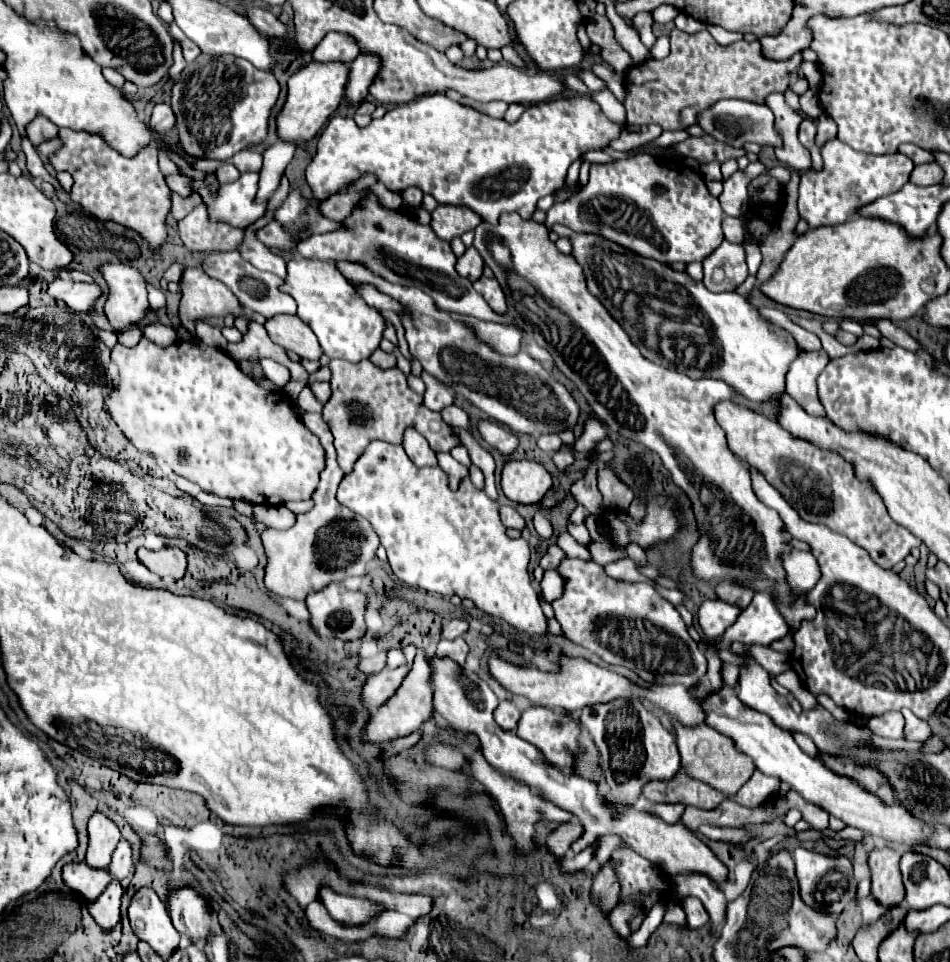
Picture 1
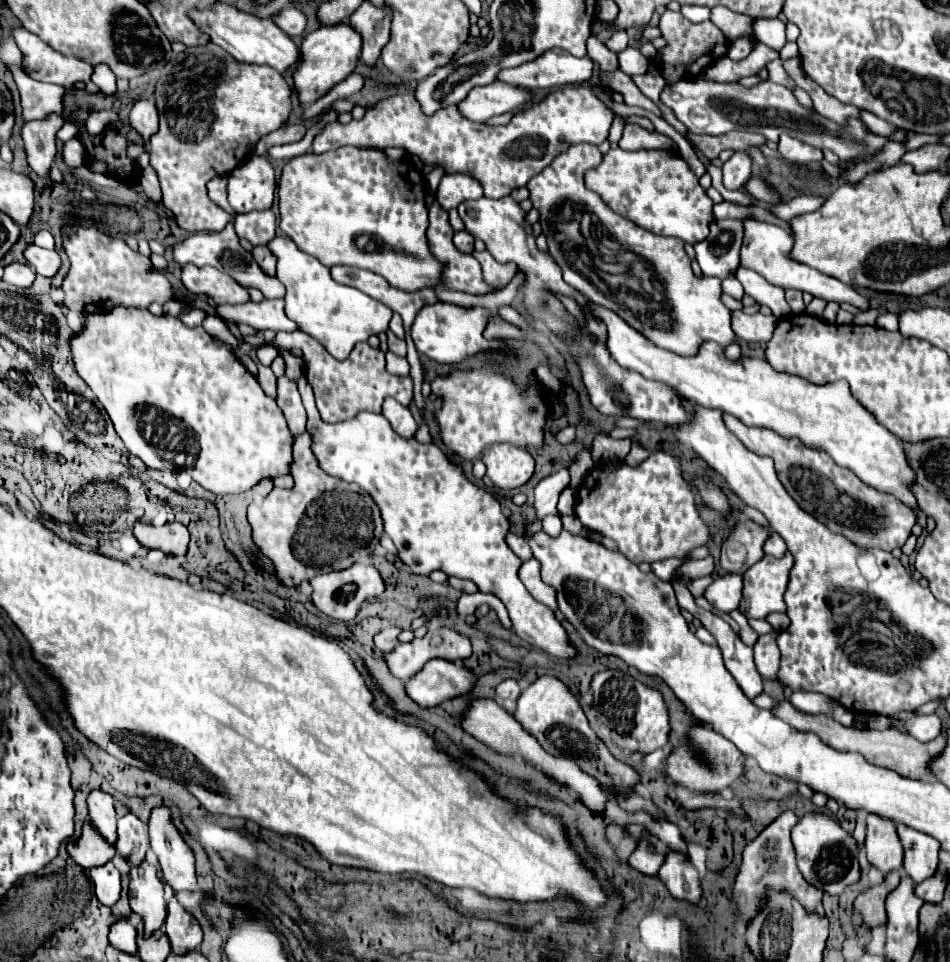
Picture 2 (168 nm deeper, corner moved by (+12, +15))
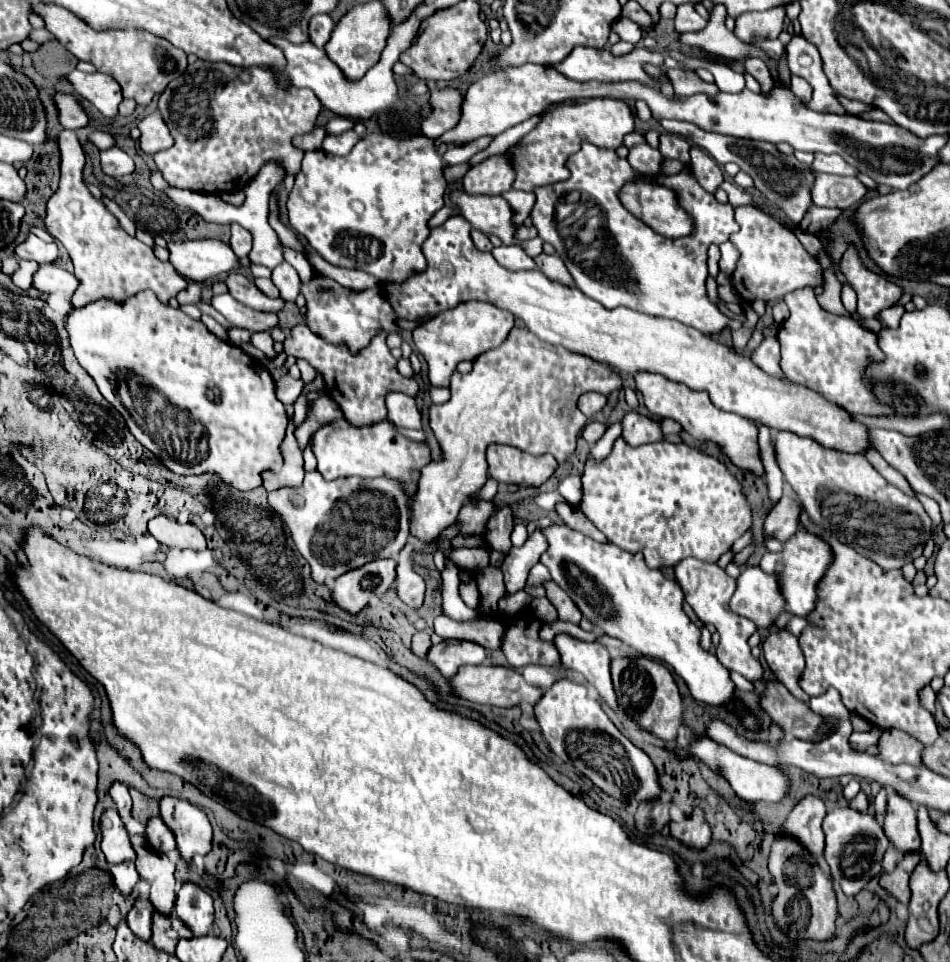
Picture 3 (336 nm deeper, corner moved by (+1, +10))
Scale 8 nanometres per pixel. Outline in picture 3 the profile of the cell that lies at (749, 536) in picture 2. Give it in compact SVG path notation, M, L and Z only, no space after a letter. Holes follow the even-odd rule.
M783 496L765 520L765 534L773 534L781 542L789 540L799 528L801 508L803 506L795 496Z

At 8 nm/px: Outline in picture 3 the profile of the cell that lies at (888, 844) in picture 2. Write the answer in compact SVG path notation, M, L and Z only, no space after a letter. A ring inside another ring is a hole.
M895 790L889 792L887 800L887 816L885 816L885 834L893 846L903 852L919 850L919 830L915 822L915 806L897 794Z

